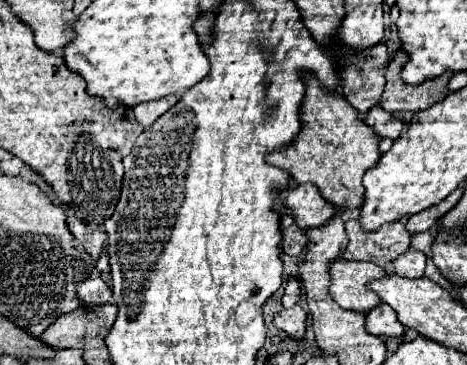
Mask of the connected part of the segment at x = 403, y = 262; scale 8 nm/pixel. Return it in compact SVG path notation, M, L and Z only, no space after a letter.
M409 250L393 260L393 272L405 278L421 278L425 270L425 254L419 250Z

